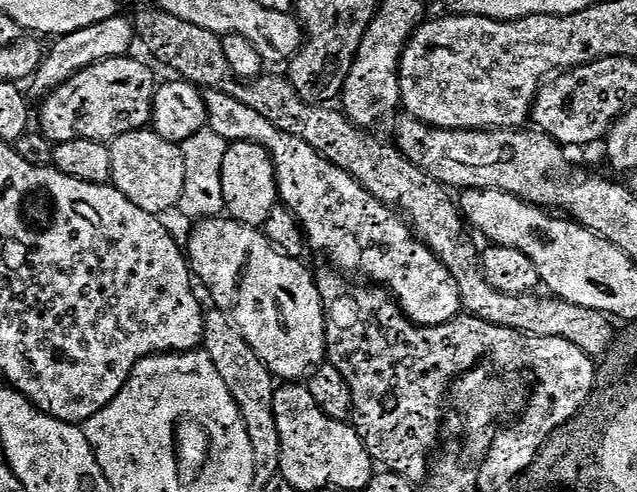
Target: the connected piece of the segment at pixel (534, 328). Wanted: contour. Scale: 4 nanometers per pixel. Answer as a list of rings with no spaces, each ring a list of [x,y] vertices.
[[[263,73],[243,87],[246,88],[237,92],[240,102],[247,103],[256,109],[256,113],[260,113],[260,117],[272,121],[276,129],[292,133],[292,137],[300,137],[300,141],[308,141],[316,153],[320,153],[332,165],[344,169],[381,203],[401,212],[415,236],[446,266],[452,277],[456,277],[465,314],[475,315],[501,327],[524,331],[527,335],[564,337],[564,341],[580,345],[580,349],[591,357],[605,355],[616,334],[611,316],[596,309],[586,309],[584,305],[574,305],[572,301],[564,301],[549,293],[513,295],[500,293],[500,289],[492,289],[492,285],[488,285],[482,272],[480,247],[470,240],[469,230],[462,231],[464,220],[459,204],[450,200],[451,192],[441,183],[412,165],[412,161],[408,161],[408,157],[404,157],[393,142],[385,143],[367,128],[356,126],[346,112],[337,106],[304,101],[285,74]]]

